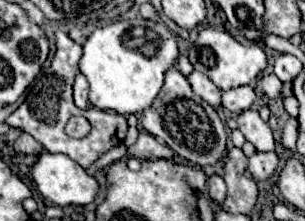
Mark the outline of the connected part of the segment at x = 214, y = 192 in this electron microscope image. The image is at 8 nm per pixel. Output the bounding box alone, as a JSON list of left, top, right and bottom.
[208,174,226,204]

